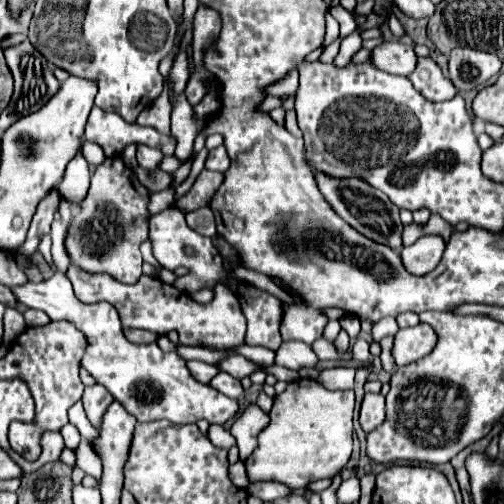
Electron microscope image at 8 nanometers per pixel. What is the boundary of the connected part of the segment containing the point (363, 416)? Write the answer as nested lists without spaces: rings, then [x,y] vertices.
[[[367,393],[361,403],[359,423],[365,433],[371,433],[385,421],[385,397],[381,393]]]

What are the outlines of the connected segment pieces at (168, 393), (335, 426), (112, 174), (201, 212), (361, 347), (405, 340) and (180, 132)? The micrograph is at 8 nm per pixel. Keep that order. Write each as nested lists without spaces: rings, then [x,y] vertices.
[[[61,271],[47,281],[15,287],[13,293],[27,307],[45,311],[51,321],[68,320],[85,335],[87,349],[81,359],[81,367],[85,367],[93,379],[103,385],[137,421],[169,419],[173,425],[187,425],[205,419],[209,423],[223,425],[237,413],[237,401],[195,381],[177,353],[165,353],[157,343],[137,345],[127,341],[117,309],[105,301],[88,305],[81,303],[73,293],[71,281]]]
[[[297,379],[275,397],[269,425],[259,433],[257,449],[245,459],[249,483],[277,481],[289,489],[305,489],[311,481],[335,477],[351,457],[353,391],[329,391],[315,379]]]
[[[111,157],[99,165],[65,241],[71,263],[89,273],[109,273],[121,283],[135,283],[141,277],[143,263],[139,245],[147,239],[147,203],[149,191],[139,183],[135,173],[123,165],[121,157]]]
[[[201,207],[197,211],[187,213],[187,225],[195,229],[201,235],[215,235],[215,223],[213,223],[213,213],[209,207]]]
[[[361,338],[357,339],[351,348],[351,352],[352,352],[352,358],[354,360],[365,362],[371,356],[370,344]]]
[[[419,323],[417,327],[409,327],[409,329],[399,329],[395,333],[395,343],[391,349],[395,365],[401,367],[419,361],[421,357],[427,357],[435,349],[435,343],[437,343],[437,335],[425,323]]]
[[[175,93],[173,97],[173,113],[171,113],[171,133],[177,137],[177,151],[175,157],[185,163],[193,151],[193,139],[201,129],[201,123],[193,119],[193,107],[185,99],[183,93]]]

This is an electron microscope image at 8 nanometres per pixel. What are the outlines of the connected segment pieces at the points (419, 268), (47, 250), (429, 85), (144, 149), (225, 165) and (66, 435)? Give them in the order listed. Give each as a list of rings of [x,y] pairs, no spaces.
[[[425,235],[419,237],[411,247],[403,247],[401,259],[409,273],[421,277],[423,273],[431,273],[439,265],[443,251],[445,251],[445,241],[439,235],[431,237]]]
[[[44,234],[40,237],[40,244],[38,250],[41,252],[45,260],[51,265],[51,269],[53,271],[57,271],[57,267],[55,267],[55,263],[53,263],[52,255],[51,255],[51,246],[52,241],[49,234]]]
[[[419,57],[417,69],[409,75],[409,79],[413,87],[429,101],[447,101],[457,95],[457,89],[443,77],[443,71],[431,57]]]
[[[141,143],[137,145],[137,161],[139,161],[141,167],[145,167],[145,169],[157,169],[161,159],[163,159],[161,151],[151,149],[147,145],[141,145]]]
[[[217,147],[213,151],[209,151],[209,157],[205,161],[205,167],[211,171],[227,171],[229,169],[229,155],[225,151],[225,147]]]
[[[67,423],[67,425],[61,429],[61,435],[63,435],[65,445],[67,445],[69,449],[75,449],[75,447],[79,445],[79,441],[81,441],[81,435],[79,435],[77,427],[71,425],[71,423]]]

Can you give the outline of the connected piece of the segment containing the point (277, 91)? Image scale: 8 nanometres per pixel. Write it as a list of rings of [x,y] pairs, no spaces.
[[[291,71],[285,79],[277,81],[275,85],[271,85],[267,89],[269,95],[293,95],[297,91],[297,81],[299,81],[299,73],[297,71]]]

